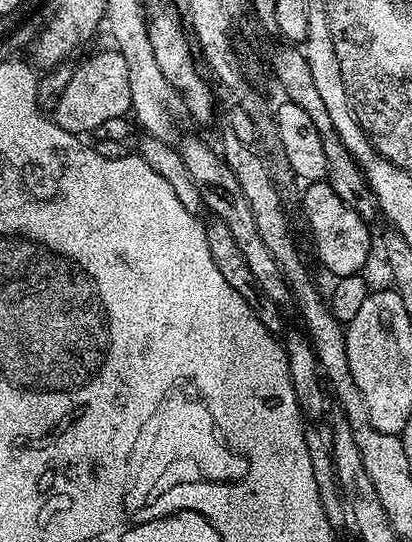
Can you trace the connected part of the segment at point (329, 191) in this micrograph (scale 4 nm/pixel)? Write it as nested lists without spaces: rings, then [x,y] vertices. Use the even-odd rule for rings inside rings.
[[[327,180],[307,183],[303,189],[304,218],[308,221],[308,230],[312,233],[312,242],[316,245],[316,254],[321,264],[332,273],[333,279],[360,274],[372,250],[372,238],[368,235],[369,223],[358,216],[354,208],[342,204]]]

